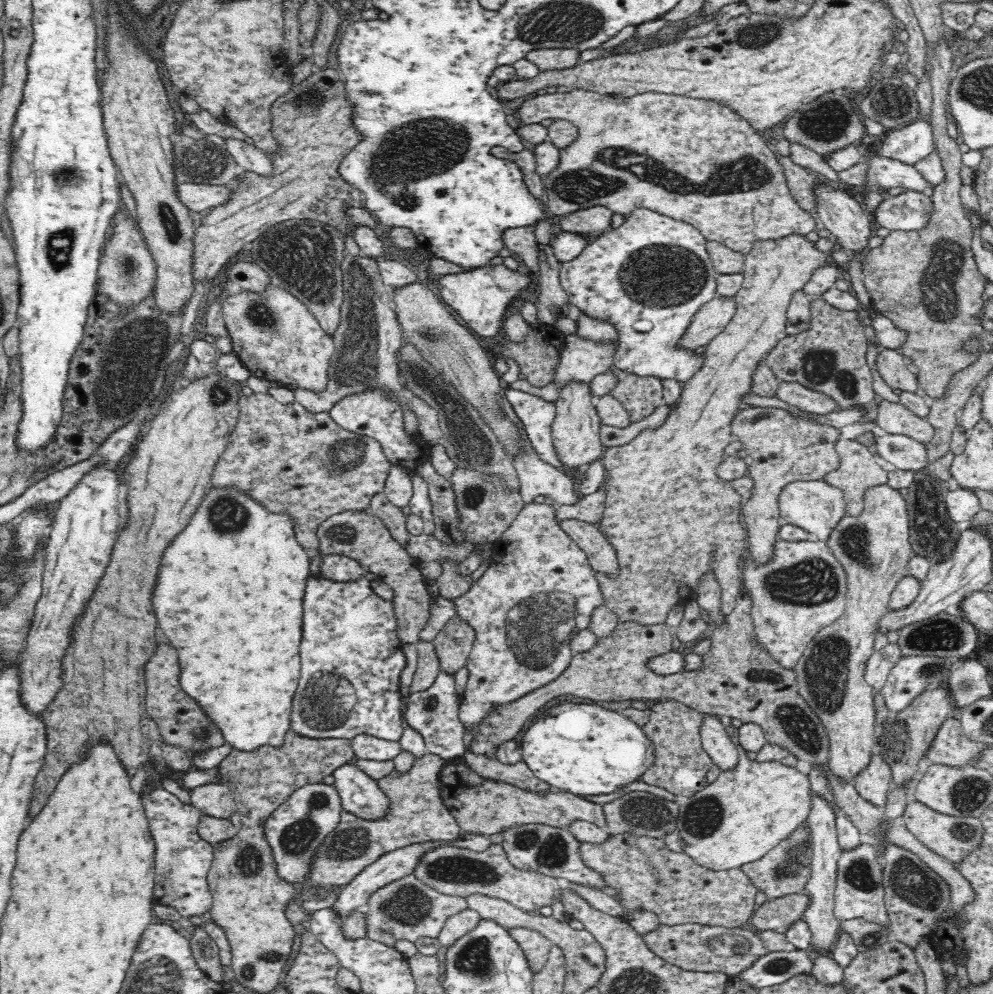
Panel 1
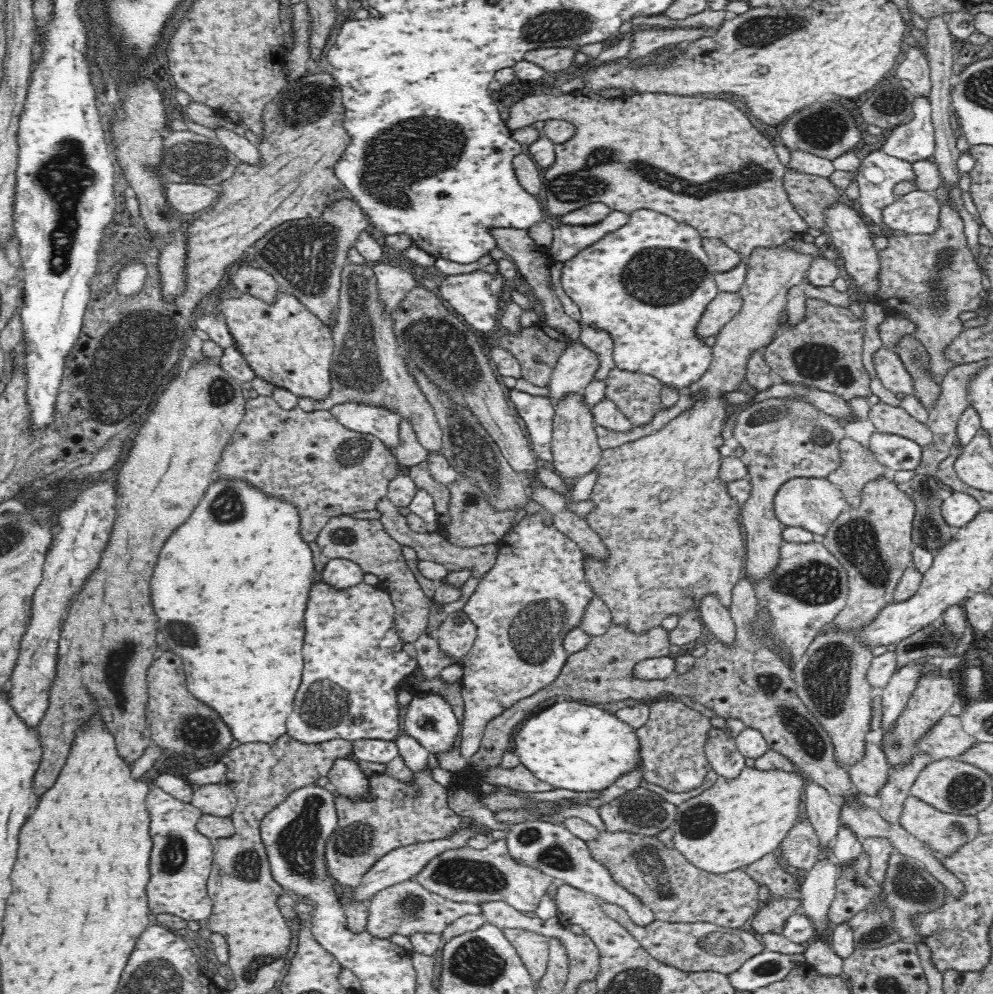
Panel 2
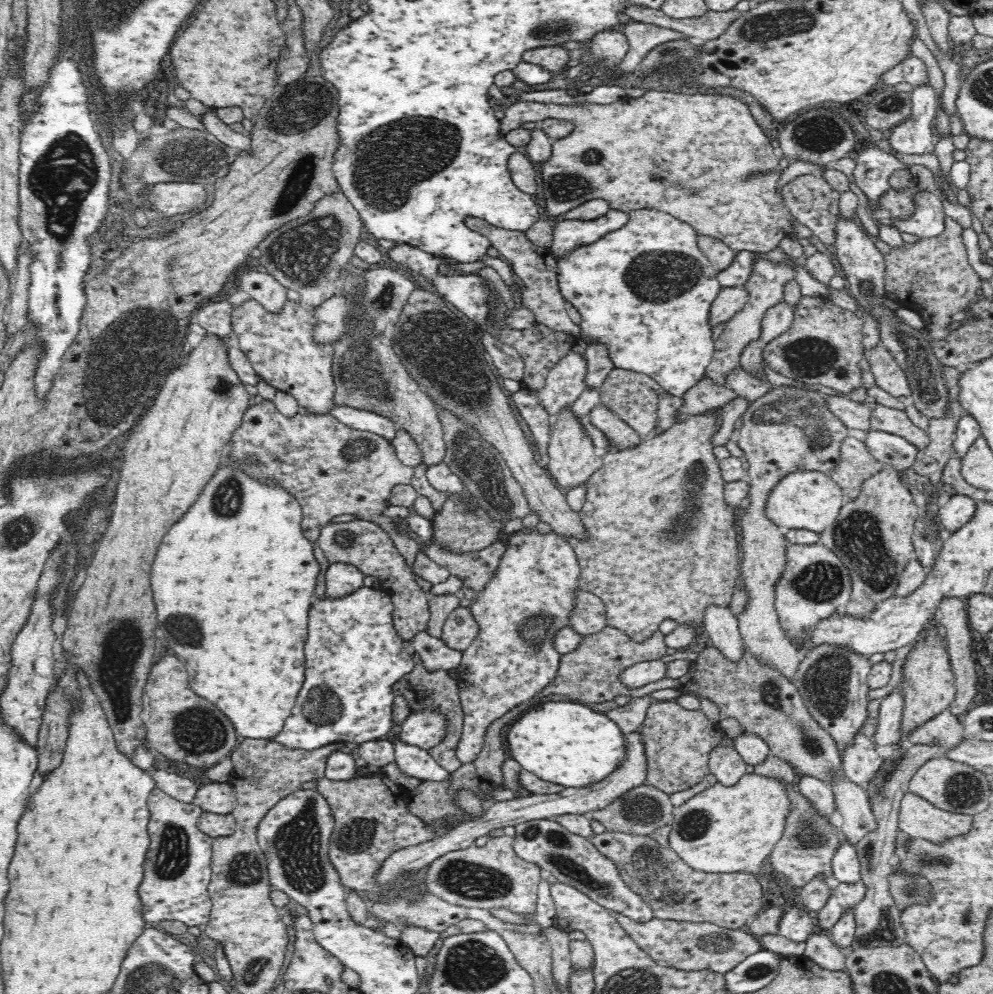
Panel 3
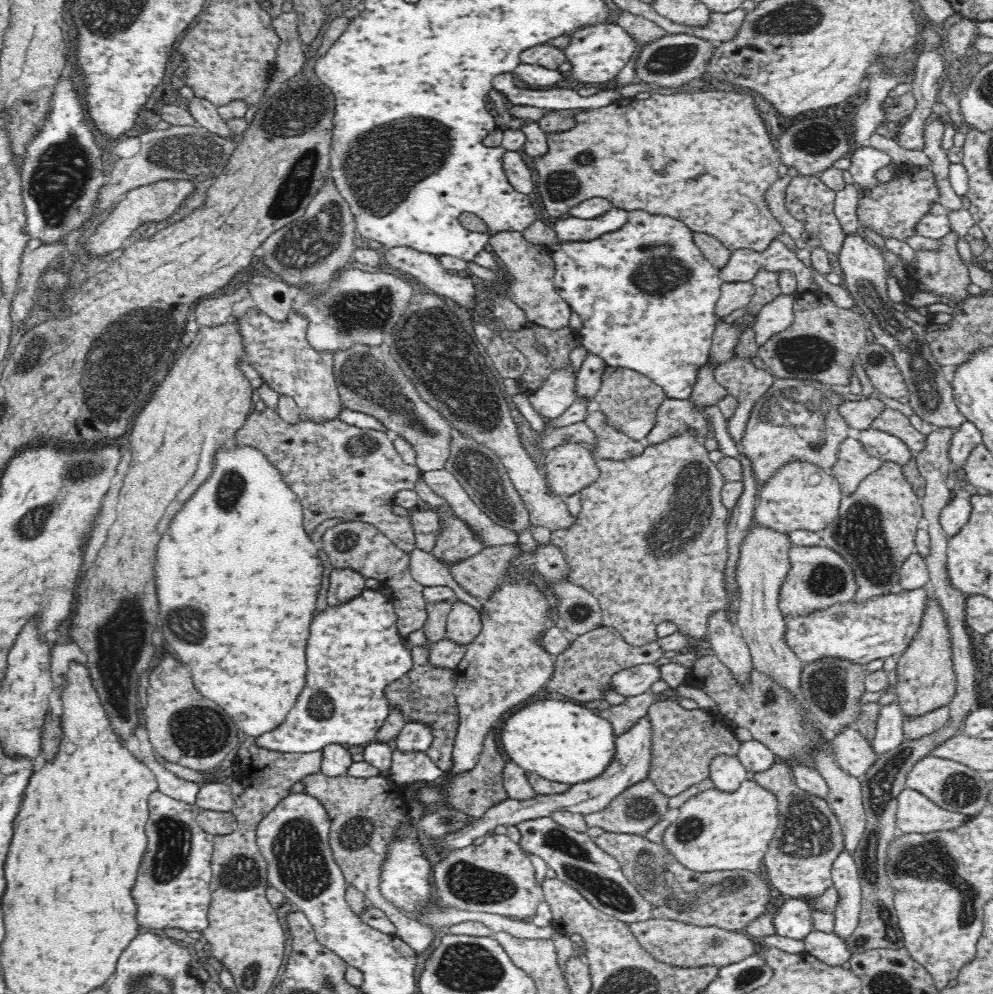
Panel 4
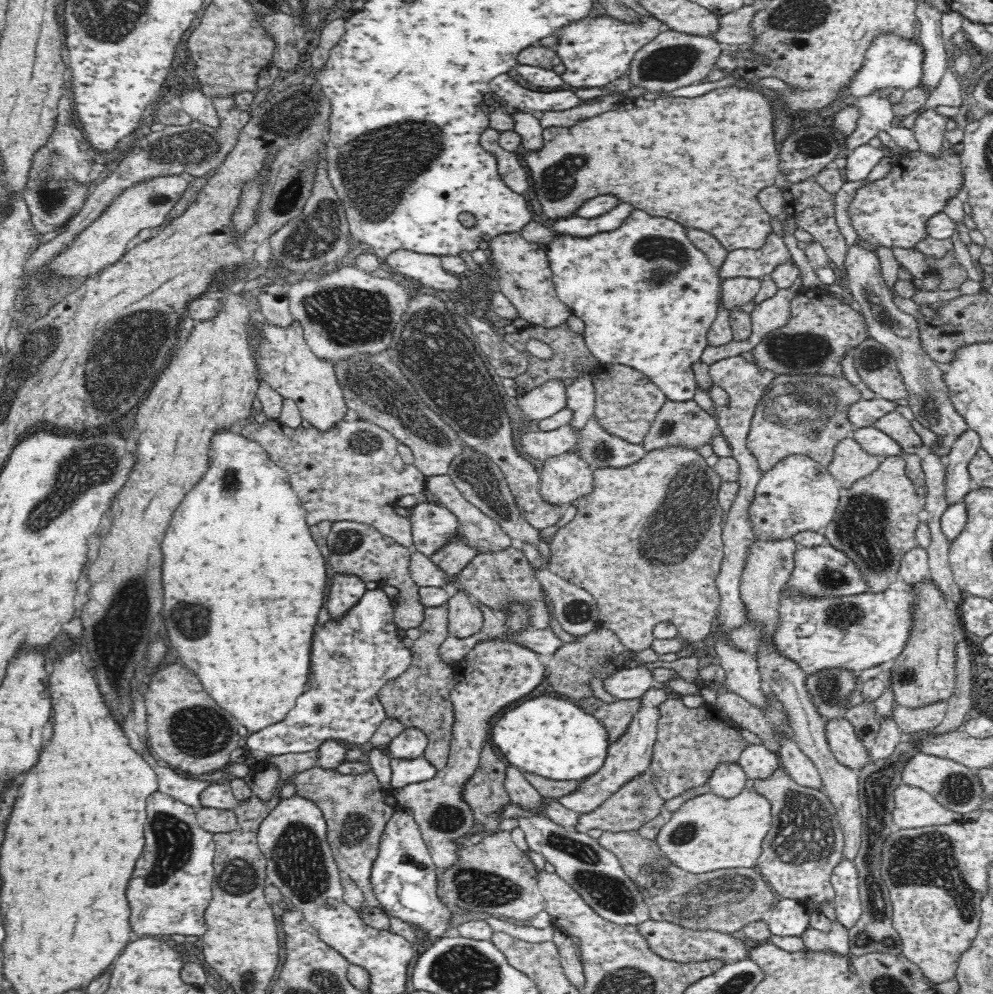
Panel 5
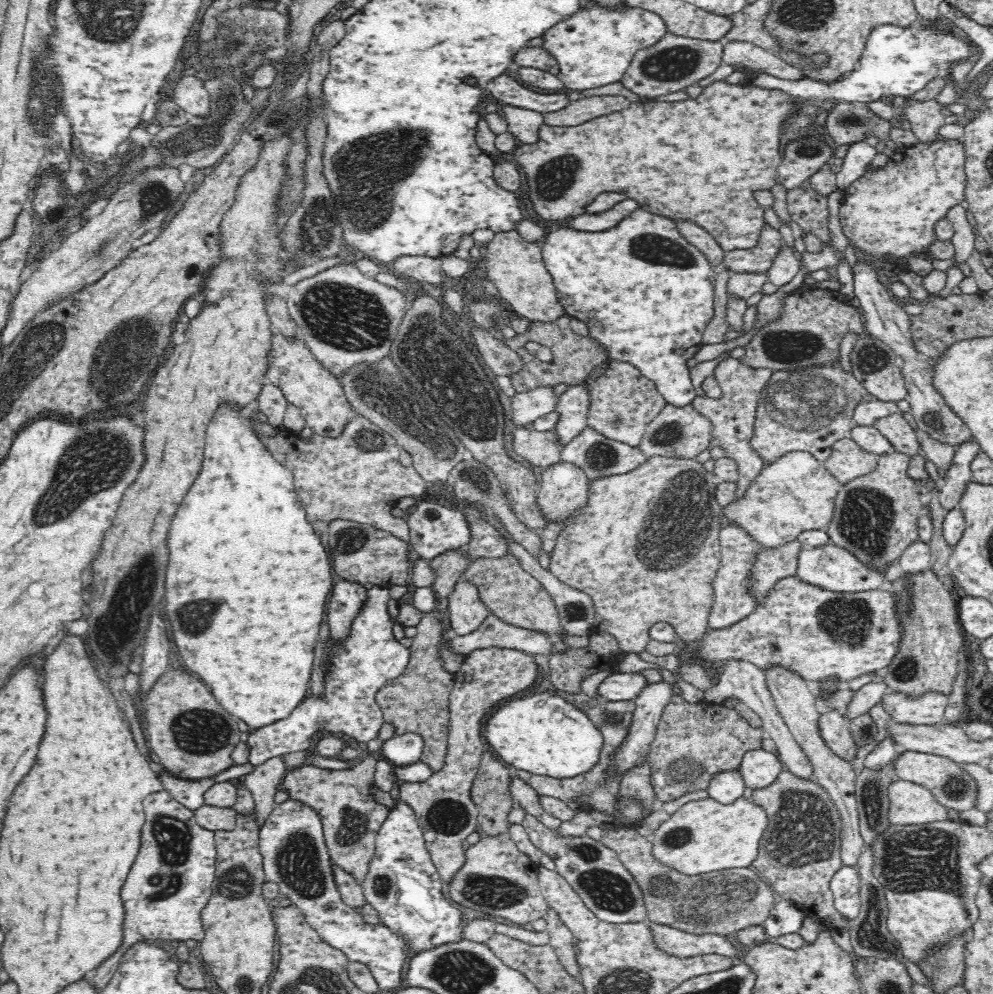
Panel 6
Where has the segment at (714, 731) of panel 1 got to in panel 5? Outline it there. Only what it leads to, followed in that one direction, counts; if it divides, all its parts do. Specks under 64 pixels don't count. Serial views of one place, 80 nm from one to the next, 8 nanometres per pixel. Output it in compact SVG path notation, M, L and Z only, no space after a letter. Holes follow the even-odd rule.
M720 764L714 770L708 785L714 795L724 799L734 798L744 790L746 774L739 764Z

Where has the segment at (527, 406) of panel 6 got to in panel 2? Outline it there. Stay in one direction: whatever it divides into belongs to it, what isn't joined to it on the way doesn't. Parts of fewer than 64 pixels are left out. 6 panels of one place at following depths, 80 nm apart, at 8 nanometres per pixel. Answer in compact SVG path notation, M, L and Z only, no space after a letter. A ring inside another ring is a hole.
M570 340L550 374L546 397L556 404L570 393L582 393L586 385L593 381L596 370L596 355L580 341Z

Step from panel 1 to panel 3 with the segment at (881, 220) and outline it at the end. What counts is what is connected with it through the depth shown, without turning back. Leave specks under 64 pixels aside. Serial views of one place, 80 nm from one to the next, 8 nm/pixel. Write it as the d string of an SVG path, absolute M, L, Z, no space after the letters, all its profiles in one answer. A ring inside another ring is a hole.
M924 192L915 196L915 203L918 204L918 212L910 220L896 222L900 232L916 234L923 239L929 239L939 234L946 228L946 216L942 200L936 192Z

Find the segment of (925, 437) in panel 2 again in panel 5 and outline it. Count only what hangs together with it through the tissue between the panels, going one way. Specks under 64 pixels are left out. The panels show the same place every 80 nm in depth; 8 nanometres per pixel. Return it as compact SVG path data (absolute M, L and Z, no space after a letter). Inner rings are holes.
M892 411L886 416L882 416L873 427L891 436L900 445L903 454L924 454L924 443L920 439L920 435L913 430L911 423L898 411Z

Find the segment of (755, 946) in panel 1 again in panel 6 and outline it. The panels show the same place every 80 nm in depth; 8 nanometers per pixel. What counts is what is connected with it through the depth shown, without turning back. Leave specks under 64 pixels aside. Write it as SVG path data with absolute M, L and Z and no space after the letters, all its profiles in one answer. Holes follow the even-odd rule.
M649 922L653 937L660 950L665 950L672 956L700 956L700 954L722 954L738 958L741 950L736 944L730 943L726 937L717 934L695 935L680 929Z

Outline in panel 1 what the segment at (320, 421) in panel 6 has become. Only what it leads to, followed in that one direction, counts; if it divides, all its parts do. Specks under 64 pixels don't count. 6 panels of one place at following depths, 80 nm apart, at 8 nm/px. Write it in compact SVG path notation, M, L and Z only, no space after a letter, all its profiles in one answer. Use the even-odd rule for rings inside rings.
M270 284L263 293L242 291L239 294L229 295L219 303L232 339L233 351L252 375L277 382L279 386L293 391L304 389L319 393L326 390L329 381L327 372L330 368L331 356L335 351L335 342L298 297Z

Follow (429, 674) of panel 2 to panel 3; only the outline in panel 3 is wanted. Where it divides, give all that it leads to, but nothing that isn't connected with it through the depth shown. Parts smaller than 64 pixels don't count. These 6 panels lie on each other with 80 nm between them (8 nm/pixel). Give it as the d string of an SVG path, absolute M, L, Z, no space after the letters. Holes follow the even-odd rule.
M424 630L413 637L414 653L418 653L424 667L430 672L455 670L460 666L462 651L454 651L444 641L429 636Z

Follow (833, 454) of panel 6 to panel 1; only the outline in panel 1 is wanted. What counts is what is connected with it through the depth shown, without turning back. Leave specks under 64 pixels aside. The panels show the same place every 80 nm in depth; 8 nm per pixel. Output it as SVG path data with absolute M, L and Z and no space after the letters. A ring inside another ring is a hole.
M838 439L835 449L839 454L840 464L838 468L829 472L823 480L843 492L847 513L858 514L864 508L863 496L866 490L878 486L878 484L886 484L888 482L888 471L878 464L878 458L874 456L874 451L865 444L865 441Z

